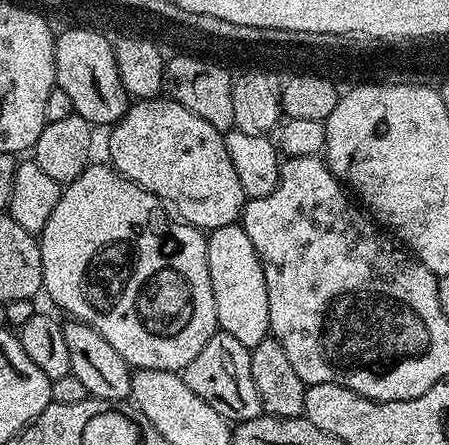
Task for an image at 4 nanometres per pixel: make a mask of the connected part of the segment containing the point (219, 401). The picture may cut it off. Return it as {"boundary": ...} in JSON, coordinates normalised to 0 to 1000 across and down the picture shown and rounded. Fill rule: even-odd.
{"boundary":[[[481,742],[465,769],[448,778],[448,796],[408,827],[403,843],[412,867],[421,867],[448,903],[465,903],[465,912],[474,912],[474,921],[483,921],[483,930],[499,935],[508,948],[539,948],[588,933],[572,867],[563,867],[557,789],[537,778],[519,751]]]}

